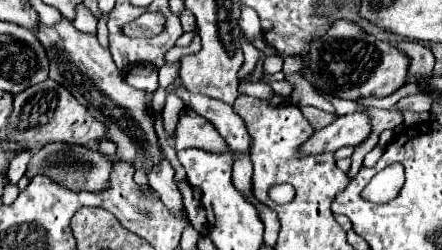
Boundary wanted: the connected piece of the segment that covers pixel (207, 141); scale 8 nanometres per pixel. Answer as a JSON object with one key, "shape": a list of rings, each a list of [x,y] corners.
{"shape":[[[190,108],[178,112],[176,124],[176,150],[182,148],[202,148],[208,152],[230,152],[226,140],[216,132],[216,128]]]}

